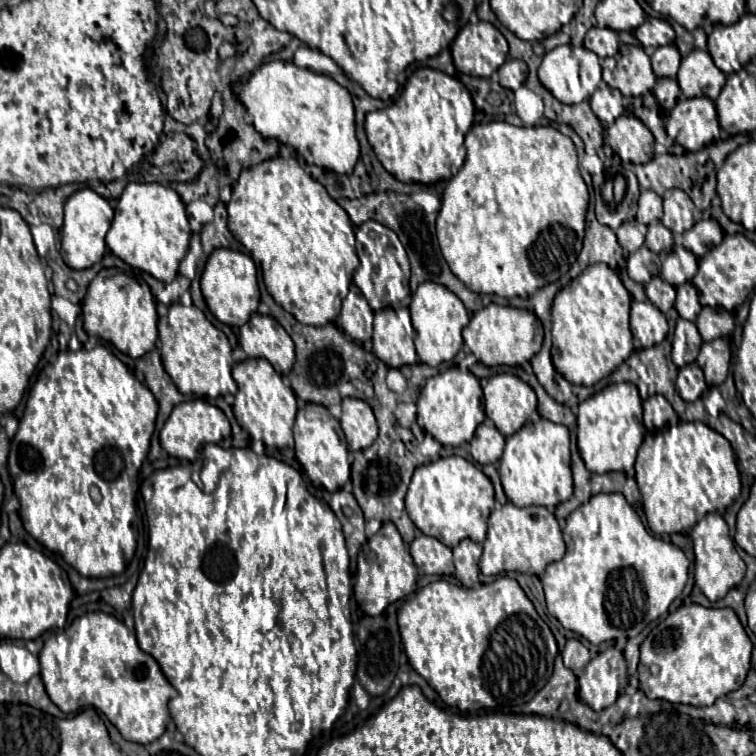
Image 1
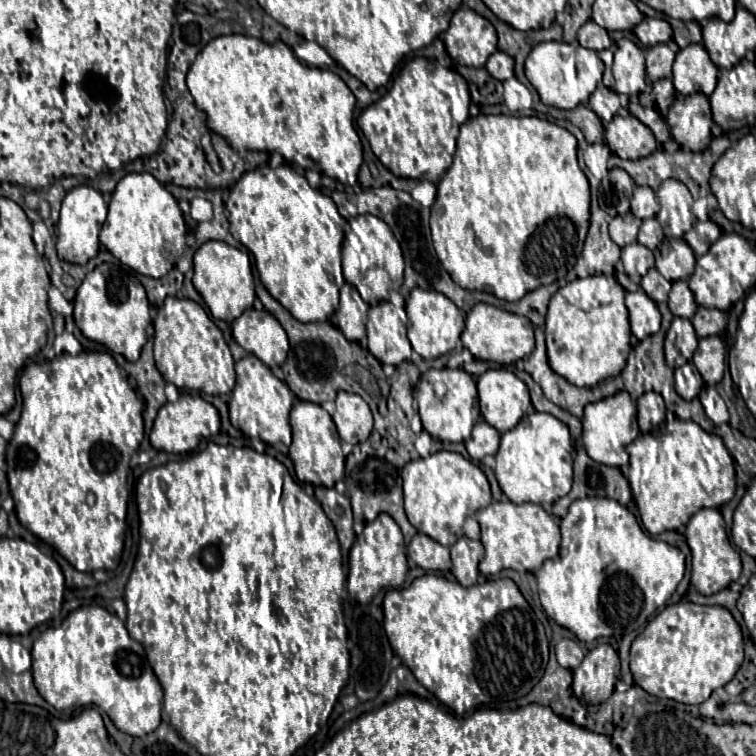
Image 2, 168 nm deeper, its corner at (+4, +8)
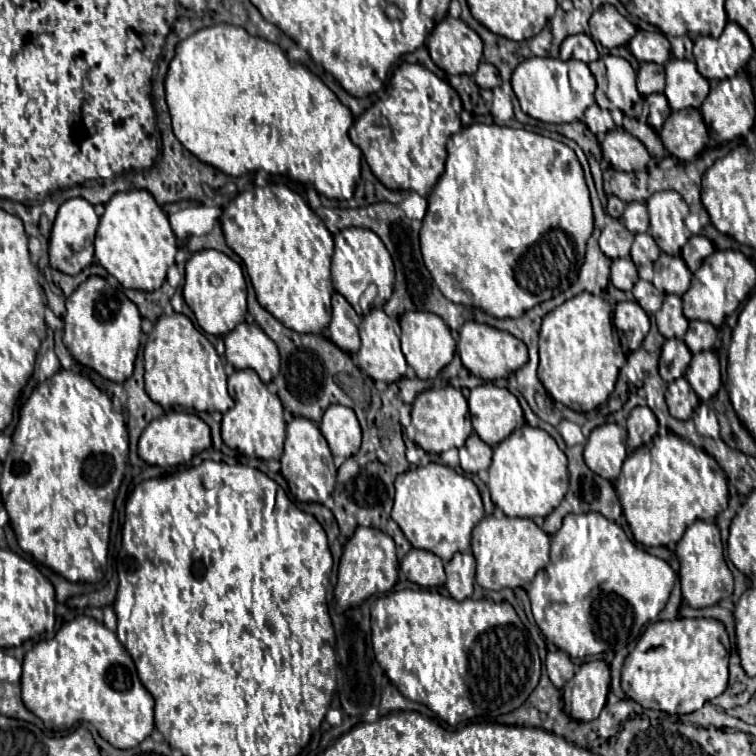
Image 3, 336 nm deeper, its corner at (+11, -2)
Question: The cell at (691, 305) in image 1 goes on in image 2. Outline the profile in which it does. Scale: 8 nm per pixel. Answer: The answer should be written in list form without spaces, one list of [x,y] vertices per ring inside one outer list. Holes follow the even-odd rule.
[[[674,281],[672,283],[672,291],[670,291],[670,299],[668,299],[670,311],[678,317],[692,317],[696,311],[696,301],[694,301],[694,293],[690,291],[686,281]]]

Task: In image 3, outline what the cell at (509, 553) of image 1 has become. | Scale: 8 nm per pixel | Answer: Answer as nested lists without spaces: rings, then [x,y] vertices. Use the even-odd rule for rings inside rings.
[[[490,515],[473,529],[473,555],[477,559],[477,583],[489,591],[501,589],[527,589],[535,573],[549,565],[549,535],[539,529],[531,519]]]

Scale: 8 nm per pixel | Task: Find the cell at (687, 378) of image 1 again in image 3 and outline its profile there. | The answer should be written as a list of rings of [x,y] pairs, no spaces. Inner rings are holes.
[[[677,379],[667,389],[667,407],[675,419],[687,421],[697,405],[697,395],[693,393],[687,379]]]

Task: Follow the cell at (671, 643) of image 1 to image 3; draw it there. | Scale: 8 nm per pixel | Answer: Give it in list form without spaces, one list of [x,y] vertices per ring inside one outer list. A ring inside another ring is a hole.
[[[679,617],[675,621],[657,621],[647,627],[633,653],[627,655],[621,687],[629,699],[645,709],[657,709],[669,715],[693,713],[727,687],[727,643],[727,631],[715,619]]]

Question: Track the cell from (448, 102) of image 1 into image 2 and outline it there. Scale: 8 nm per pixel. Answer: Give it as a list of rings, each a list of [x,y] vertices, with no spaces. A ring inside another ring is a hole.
[[[414,57],[400,69],[390,93],[380,101],[376,101],[374,105],[366,107],[356,123],[364,133],[364,137],[368,139],[374,155],[396,177],[430,179],[432,183],[438,183],[440,177],[446,173],[446,169],[452,165],[452,157],[456,153],[458,129],[468,119],[468,107],[470,107],[468,83],[458,71],[440,65],[436,59]]]

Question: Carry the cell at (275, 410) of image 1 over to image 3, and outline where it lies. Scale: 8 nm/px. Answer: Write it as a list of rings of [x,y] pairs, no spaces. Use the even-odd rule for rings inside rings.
[[[253,369],[235,371],[229,377],[229,395],[233,397],[235,407],[222,416],[221,436],[225,445],[263,461],[279,459],[283,453],[287,425],[279,397],[267,389]]]

